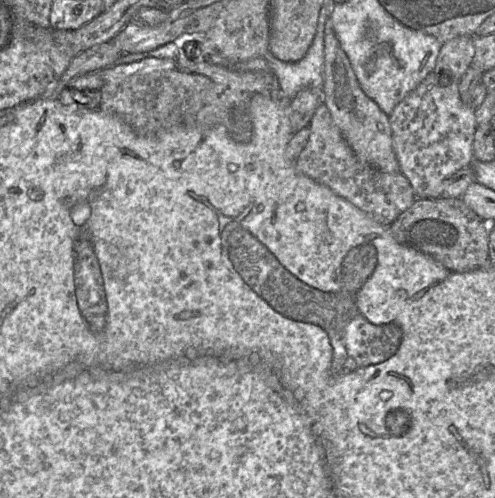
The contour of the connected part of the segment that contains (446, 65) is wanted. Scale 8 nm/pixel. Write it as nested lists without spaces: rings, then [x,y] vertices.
[[[459,36],[443,43],[433,71],[460,81],[475,53],[473,37]]]

